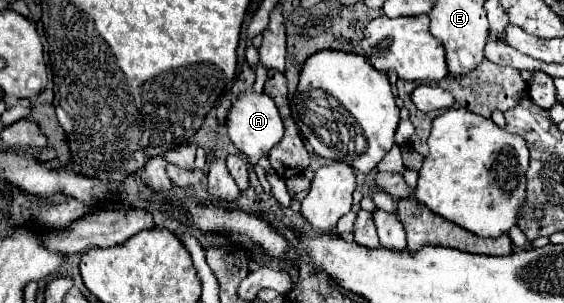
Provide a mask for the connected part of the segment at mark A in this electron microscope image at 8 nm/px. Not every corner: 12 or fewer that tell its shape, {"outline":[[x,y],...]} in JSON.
{"outline":[[253,90],[227,116],[227,136],[253,164],[285,134],[275,102]]}

